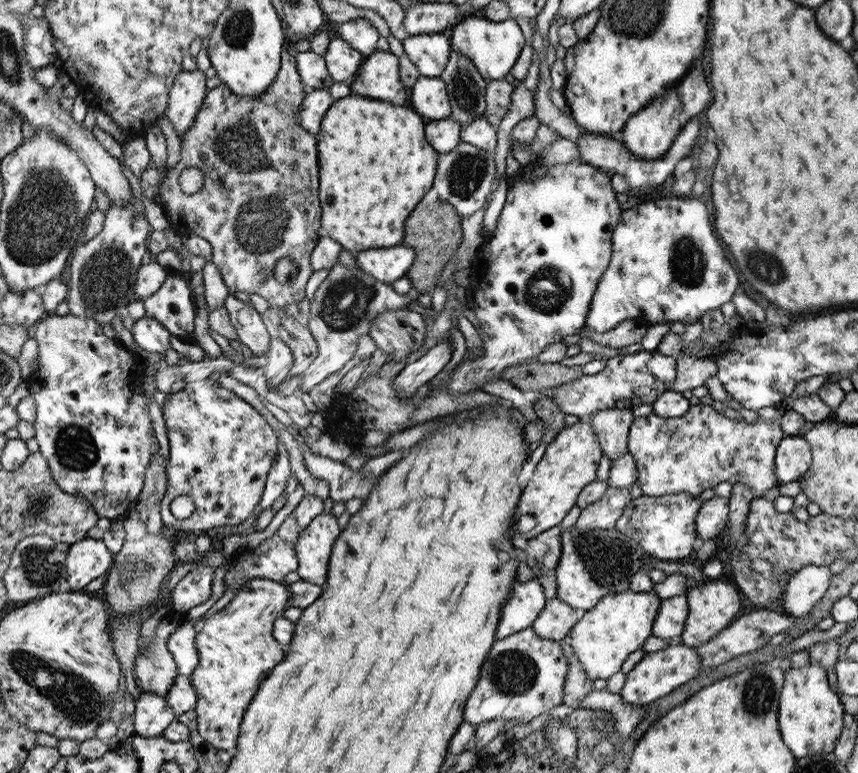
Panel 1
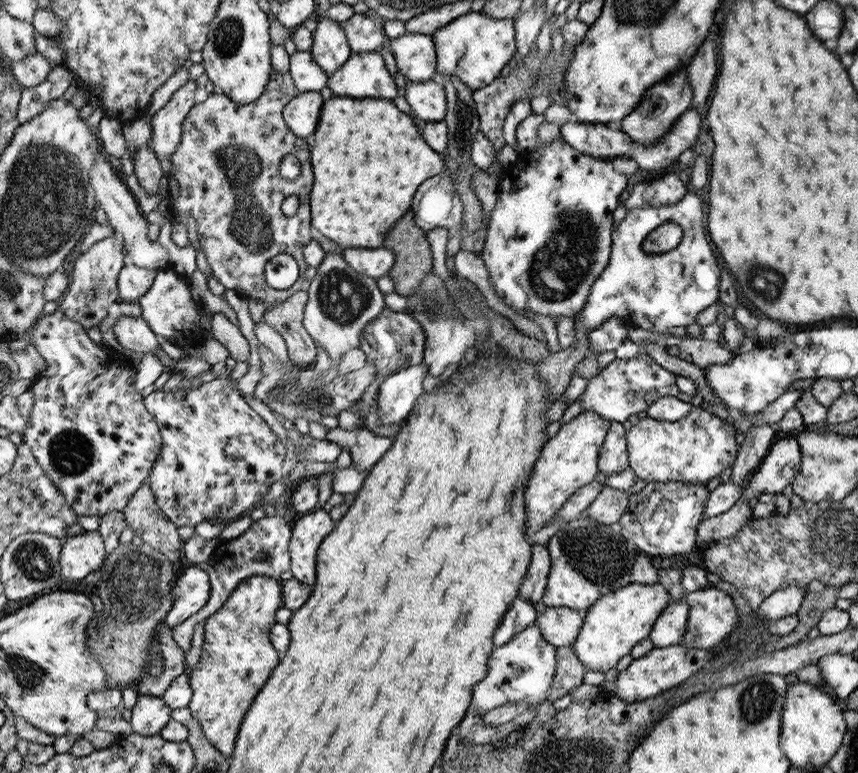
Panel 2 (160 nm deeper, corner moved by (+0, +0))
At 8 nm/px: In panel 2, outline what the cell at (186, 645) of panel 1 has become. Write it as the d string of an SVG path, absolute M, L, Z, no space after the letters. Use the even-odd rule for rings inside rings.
M278 514L273 517L265 516L254 521L241 537L217 545L212 556L207 560L208 562L202 564L202 569L209 574L209 583L212 587L209 601L192 617L172 628L174 640L184 654L190 648L195 626L212 616L242 580L251 576L268 576L274 580L280 580L281 574L290 569L291 558L288 545L292 536L291 528L292 519L288 517Z

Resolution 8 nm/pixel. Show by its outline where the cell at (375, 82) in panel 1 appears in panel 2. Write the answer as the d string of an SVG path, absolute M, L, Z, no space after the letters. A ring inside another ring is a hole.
M379 51L352 52L348 60L336 72L327 73L327 75L327 87L332 91L334 97L387 98L392 101L397 96L398 87Z

